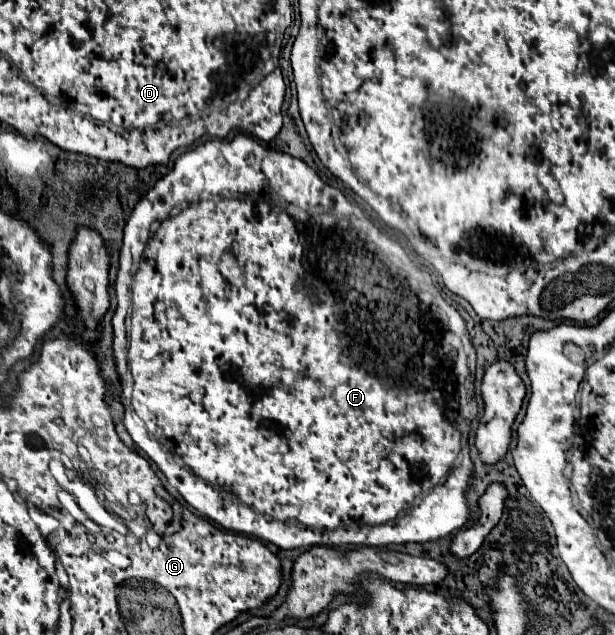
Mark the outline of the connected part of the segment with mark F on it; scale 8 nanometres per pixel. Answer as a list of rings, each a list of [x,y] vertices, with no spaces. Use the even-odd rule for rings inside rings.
[[[238,134],[232,142],[226,142],[226,140],[206,142],[186,152],[174,164],[174,168],[152,188],[152,192],[148,192],[136,204],[124,232],[120,272],[116,278],[118,307],[112,318],[114,358],[122,378],[122,404],[126,410],[124,424],[132,440],[136,442],[136,446],[142,452],[146,452],[148,458],[164,472],[164,476],[180,492],[180,496],[192,508],[196,508],[202,516],[214,520],[226,530],[232,530],[238,534],[252,534],[260,540],[266,540],[286,550],[304,548],[304,546],[328,546],[328,544],[380,548],[388,544],[438,540],[462,528],[466,520],[470,518],[470,510],[466,506],[464,494],[468,488],[472,462],[470,462],[468,450],[464,448],[462,438],[464,438],[464,430],[470,428],[470,414],[472,418],[476,416],[474,386],[472,386],[474,380],[468,378],[470,376],[468,354],[464,352],[458,336],[450,332],[454,329],[466,328],[465,321],[451,304],[442,300],[438,290],[428,282],[428,278],[424,274],[420,276],[420,270],[410,262],[410,258],[406,256],[406,252],[400,248],[398,242],[378,232],[376,226],[368,218],[364,218],[360,208],[354,208],[350,204],[350,210],[342,212],[342,206],[336,208],[336,204],[348,206],[342,194],[336,188],[330,188],[328,184],[324,184],[318,178],[318,174],[312,168],[308,168],[302,160],[292,158],[290,154],[284,154],[278,150],[268,150],[262,144],[258,144],[254,138],[244,134]],[[270,192],[274,192],[282,202],[296,204],[316,218],[298,220],[298,232],[294,232],[294,220],[290,220],[290,216],[262,220],[258,212],[258,202],[254,202],[250,196],[258,198],[258,196],[268,196]],[[182,204],[190,204],[190,206],[180,210],[176,216],[170,216],[172,208]],[[156,220],[160,222],[160,226],[154,230],[150,238],[150,230]],[[342,220],[350,220],[350,228],[354,228],[354,232],[346,232],[346,228],[342,228]],[[139,261],[140,268],[132,280],[132,264],[139,264]],[[401,262],[406,264],[406,274],[410,278],[402,270],[392,268],[392,264],[401,264]],[[131,304],[132,330],[130,330],[129,361],[127,356],[129,340],[124,320]],[[356,308],[362,310],[360,312],[362,318],[356,316]]]

